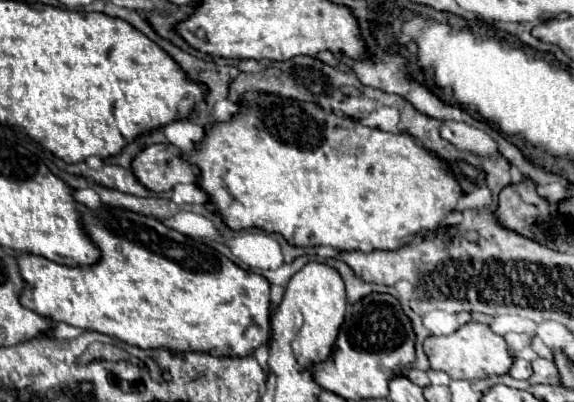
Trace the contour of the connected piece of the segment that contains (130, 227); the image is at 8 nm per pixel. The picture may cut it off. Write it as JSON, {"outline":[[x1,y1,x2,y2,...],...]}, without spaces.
{"outline":[[78,205,80,223,90,241,100,249,100,259,92,265,68,267,38,255,18,253,18,269,24,279,20,303,50,319,74,327,118,337,140,349,170,347,174,351,208,351,212,355,250,355,270,337,270,283,252,271,232,263,216,249,186,237,156,217,146,217,128,209,100,207,92,211]]}

